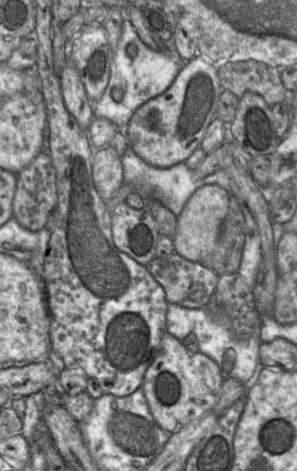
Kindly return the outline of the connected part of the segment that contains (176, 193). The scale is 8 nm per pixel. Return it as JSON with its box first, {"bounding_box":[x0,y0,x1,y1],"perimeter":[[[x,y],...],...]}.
{"bounding_box":[120,145,231,217],"perimeter":[[[129,145],[120,157],[123,167],[123,180],[125,184],[132,185],[136,191],[146,200],[146,193],[152,191],[152,196],[156,197],[177,217],[182,212],[185,204],[193,193],[203,185],[216,184],[226,189],[231,194],[230,177],[224,169],[220,169],[208,176],[199,177],[194,170],[189,169],[184,162],[173,165],[169,168],[158,168],[147,164],[136,155]]]}

